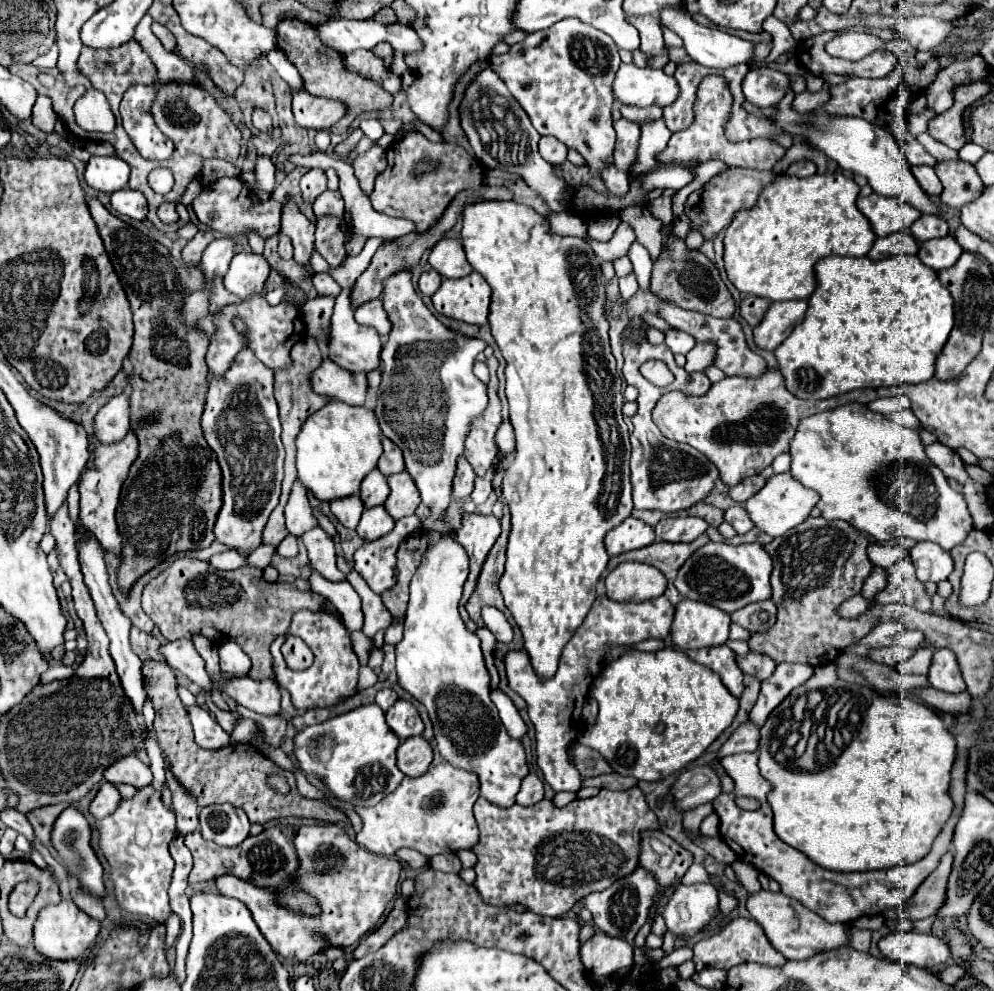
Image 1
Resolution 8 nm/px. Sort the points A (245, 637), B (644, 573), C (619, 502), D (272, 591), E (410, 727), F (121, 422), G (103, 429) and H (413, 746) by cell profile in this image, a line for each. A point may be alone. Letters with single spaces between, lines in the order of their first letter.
A D
B
C
E
F G
H

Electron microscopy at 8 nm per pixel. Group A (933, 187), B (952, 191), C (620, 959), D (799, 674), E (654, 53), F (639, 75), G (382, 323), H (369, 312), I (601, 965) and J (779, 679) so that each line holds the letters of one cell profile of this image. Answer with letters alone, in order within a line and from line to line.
A
B
C I
D J
E
F
G H

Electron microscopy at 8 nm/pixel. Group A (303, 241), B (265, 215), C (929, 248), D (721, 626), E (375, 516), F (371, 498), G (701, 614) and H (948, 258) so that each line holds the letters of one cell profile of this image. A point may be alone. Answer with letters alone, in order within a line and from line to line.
A
B
C H
D G
E
F

